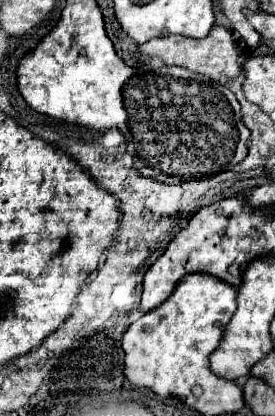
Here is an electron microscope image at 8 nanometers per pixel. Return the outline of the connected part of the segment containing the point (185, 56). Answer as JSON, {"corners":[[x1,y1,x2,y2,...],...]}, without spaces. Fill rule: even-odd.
{"corners":[[216,25,204,39,188,39,188,37,180,37,180,35,168,35,168,37,152,39,152,41,140,45,138,51,148,57,160,57,164,61,164,65,168,65,168,67,176,65,176,67,188,69,192,73,206,75,212,81,218,81,222,77,232,79,242,71,242,67,238,63,238,49,232,39,232,33,226,27,216,27]]}

